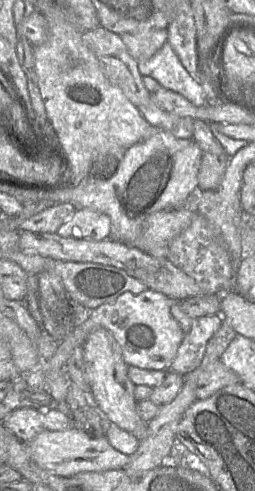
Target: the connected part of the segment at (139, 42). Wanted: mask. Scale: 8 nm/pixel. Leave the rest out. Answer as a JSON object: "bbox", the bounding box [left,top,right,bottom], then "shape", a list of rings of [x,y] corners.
{"bbox":[119,29,167,62],"shape":[[[157,29],[137,34],[119,35],[130,55],[138,62],[154,56],[167,42],[167,30]]]}

